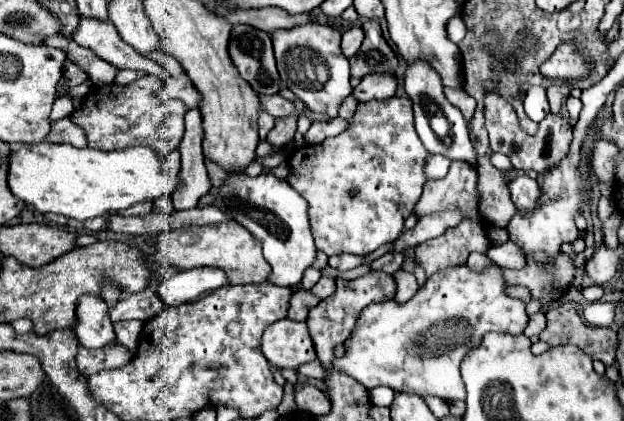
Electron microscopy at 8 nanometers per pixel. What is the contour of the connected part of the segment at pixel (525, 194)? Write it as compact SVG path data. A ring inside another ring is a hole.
M519 175L511 181L511 200L522 212L532 212L539 201L539 183L527 175Z

